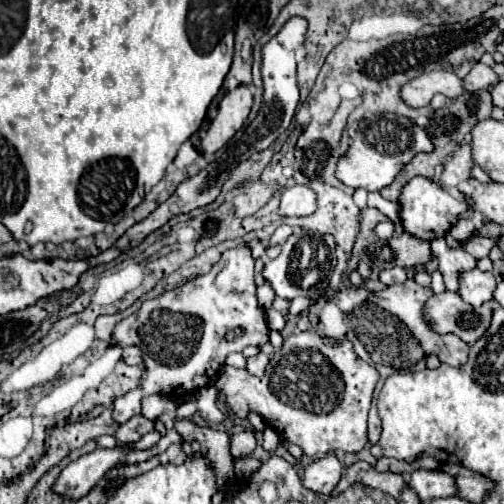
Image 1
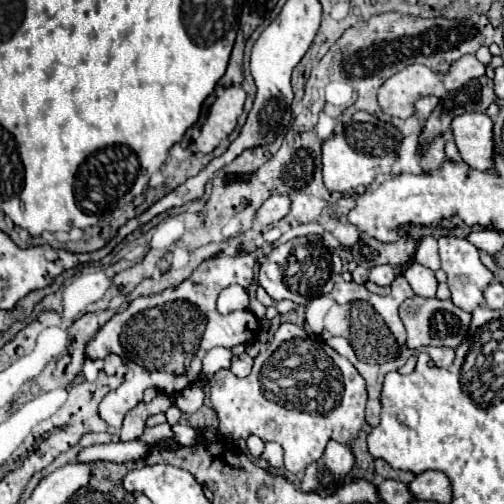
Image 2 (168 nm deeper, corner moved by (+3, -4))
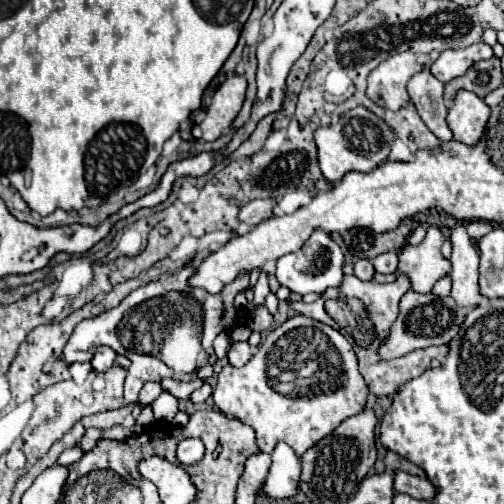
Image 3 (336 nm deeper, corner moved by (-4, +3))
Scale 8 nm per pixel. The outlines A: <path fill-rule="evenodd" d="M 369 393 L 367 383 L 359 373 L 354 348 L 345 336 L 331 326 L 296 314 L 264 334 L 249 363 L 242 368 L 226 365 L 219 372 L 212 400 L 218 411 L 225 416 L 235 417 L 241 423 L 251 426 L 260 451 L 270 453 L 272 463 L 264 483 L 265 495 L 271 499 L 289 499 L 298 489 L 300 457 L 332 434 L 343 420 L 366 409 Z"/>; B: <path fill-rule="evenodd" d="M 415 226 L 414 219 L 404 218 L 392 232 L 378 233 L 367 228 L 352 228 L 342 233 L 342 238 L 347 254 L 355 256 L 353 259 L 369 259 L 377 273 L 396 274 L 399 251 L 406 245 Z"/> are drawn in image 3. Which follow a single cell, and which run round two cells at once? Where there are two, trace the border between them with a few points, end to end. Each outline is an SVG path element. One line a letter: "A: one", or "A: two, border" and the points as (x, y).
A: two, border (270, 452), (281, 440), (299, 457)
B: two, border (398, 252), (391, 249), (376, 255), (371, 260)

